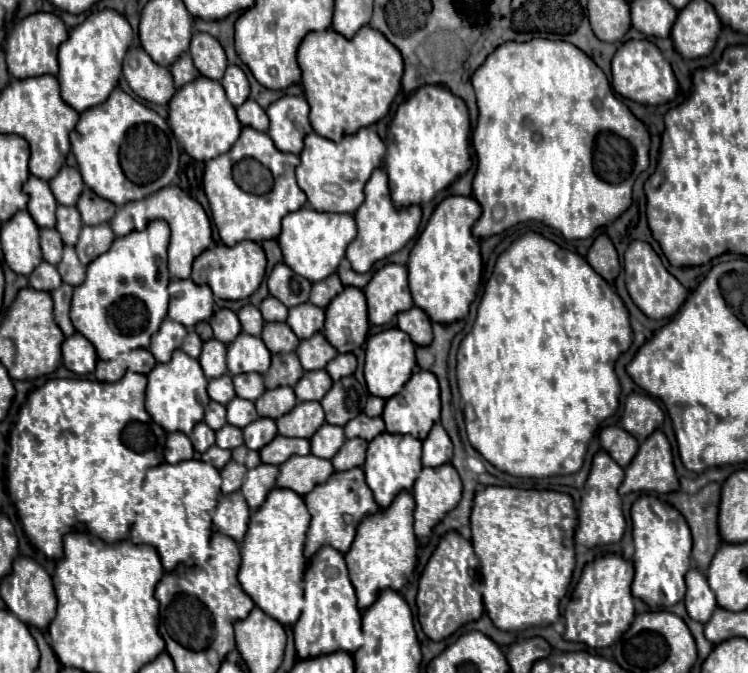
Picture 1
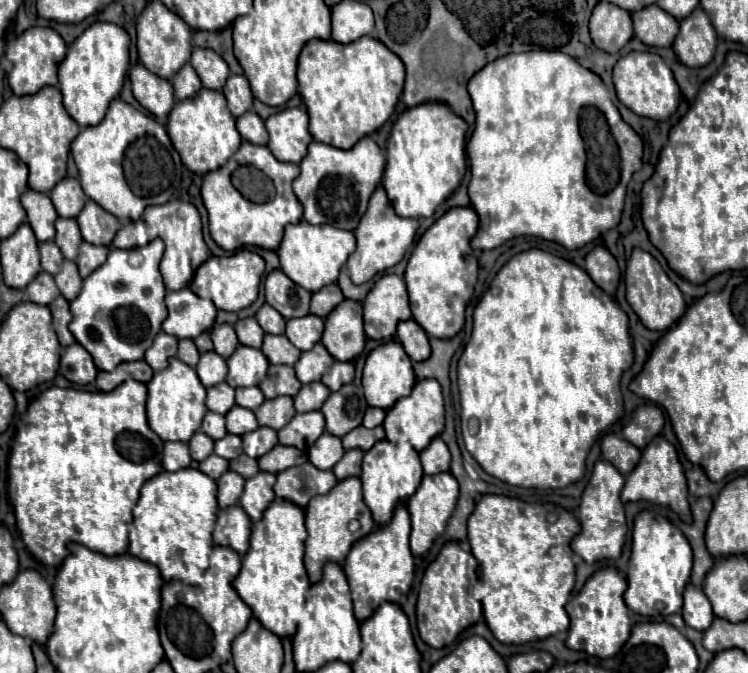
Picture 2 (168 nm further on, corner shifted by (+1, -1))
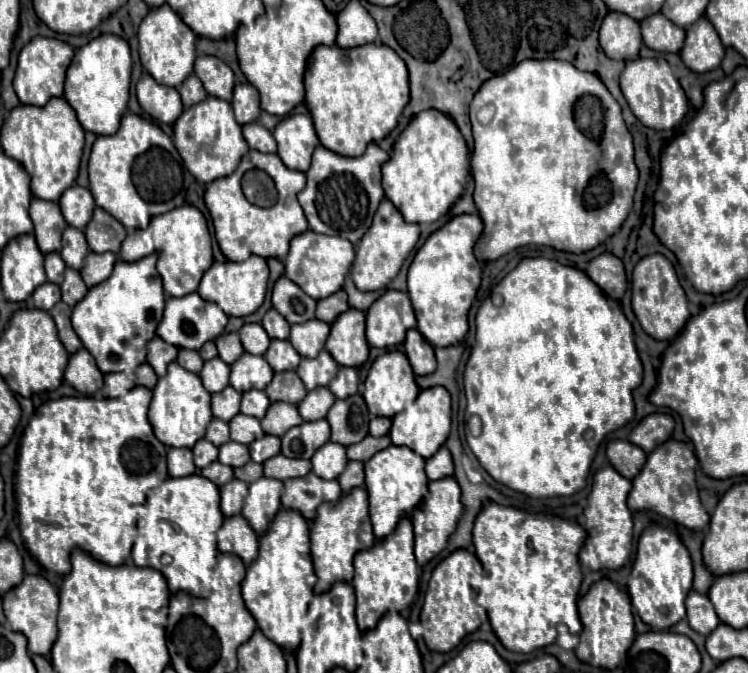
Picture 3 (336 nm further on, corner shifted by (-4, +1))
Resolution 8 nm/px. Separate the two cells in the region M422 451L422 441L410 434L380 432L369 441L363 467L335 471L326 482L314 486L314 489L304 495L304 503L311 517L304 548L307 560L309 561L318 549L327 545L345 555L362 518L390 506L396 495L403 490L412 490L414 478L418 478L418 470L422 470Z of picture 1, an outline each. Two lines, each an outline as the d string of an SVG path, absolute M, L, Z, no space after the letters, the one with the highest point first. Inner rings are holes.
M384 431L369 441L363 470L366 484L372 490L380 509L390 506L396 495L403 490L412 490L414 478L418 478L418 470L422 470L422 451L422 441L410 434L400 435Z
M363 467L350 470L335 471L323 484L314 486L308 494L303 496L304 503L311 517L305 539L304 554L309 561L313 554L322 546L332 546L343 555L350 549L355 537L355 530L362 518L376 514L381 510L372 490L366 484Z

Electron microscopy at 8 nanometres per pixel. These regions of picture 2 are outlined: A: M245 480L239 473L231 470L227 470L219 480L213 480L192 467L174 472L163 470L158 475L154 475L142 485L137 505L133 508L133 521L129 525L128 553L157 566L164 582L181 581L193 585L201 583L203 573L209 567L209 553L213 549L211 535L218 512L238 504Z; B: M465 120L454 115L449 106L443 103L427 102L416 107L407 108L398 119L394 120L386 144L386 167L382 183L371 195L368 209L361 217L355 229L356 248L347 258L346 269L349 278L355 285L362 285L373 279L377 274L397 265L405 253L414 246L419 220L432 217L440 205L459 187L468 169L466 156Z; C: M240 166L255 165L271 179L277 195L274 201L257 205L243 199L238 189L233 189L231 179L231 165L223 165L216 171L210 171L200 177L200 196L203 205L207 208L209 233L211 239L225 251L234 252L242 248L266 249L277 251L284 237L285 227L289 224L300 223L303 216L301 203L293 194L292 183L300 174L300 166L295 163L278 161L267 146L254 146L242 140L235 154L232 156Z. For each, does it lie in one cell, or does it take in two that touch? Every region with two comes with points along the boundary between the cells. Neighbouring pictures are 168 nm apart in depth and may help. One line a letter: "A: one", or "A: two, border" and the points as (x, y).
A: two, border (216, 480), (216, 500), (217, 506), (220, 509)
B: two, border (380, 186), (385, 191), (392, 208), (398, 214), (418, 220)
C: one

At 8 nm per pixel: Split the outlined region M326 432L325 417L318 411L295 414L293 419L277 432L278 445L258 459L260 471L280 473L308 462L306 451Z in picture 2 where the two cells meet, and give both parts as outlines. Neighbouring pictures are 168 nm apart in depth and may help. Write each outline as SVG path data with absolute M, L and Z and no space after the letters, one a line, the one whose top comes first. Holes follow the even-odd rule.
M320 410L295 414L293 419L277 432L278 444L306 452L325 432L325 417Z
M280 444L275 445L273 450L258 459L260 471L268 471L269 474L275 474L275 476L280 471L289 470L290 467L301 466L306 462L308 462L306 452Z

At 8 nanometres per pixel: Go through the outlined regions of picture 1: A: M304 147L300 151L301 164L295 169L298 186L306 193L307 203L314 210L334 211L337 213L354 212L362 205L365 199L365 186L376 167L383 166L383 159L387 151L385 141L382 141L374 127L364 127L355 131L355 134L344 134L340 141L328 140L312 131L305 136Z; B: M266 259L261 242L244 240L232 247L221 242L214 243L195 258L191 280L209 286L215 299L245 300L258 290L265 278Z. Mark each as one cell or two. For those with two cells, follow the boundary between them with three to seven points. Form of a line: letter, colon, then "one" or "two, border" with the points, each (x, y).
A: one
B: one

